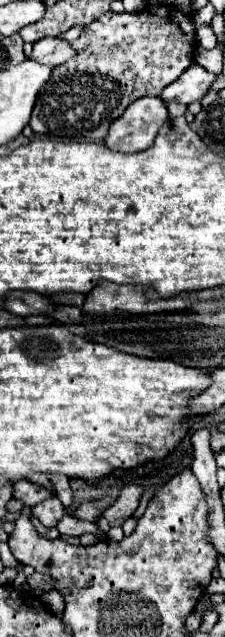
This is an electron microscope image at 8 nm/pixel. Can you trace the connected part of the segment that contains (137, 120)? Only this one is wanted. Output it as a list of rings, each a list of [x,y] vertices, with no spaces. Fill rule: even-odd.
[[[142,97],[128,105],[124,115],[120,115],[120,121],[112,123],[112,129],[102,143],[112,151],[122,153],[144,151],[154,143],[154,137],[166,119],[168,109],[160,97]]]

